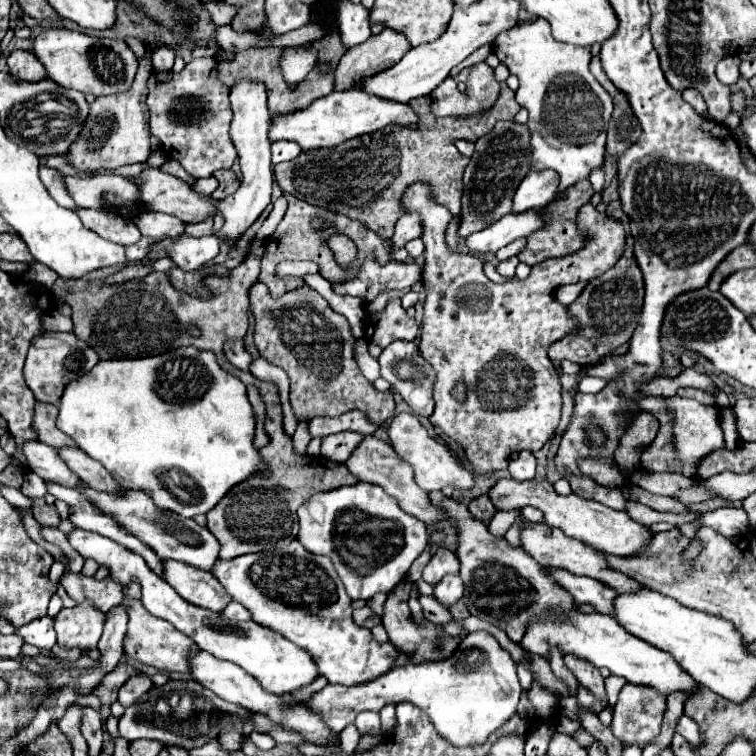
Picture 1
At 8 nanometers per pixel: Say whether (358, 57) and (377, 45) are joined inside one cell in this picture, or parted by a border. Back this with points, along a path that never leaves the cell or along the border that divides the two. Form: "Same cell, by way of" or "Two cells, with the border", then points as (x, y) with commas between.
Same cell, by way of (367, 53)

